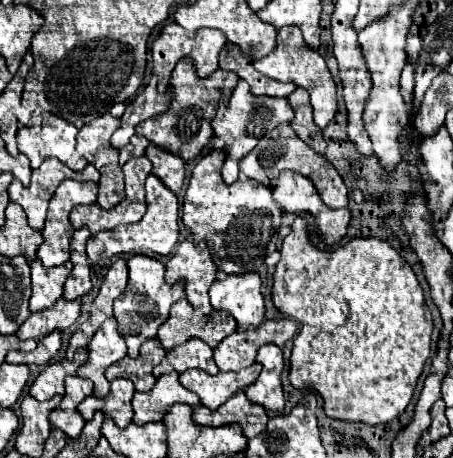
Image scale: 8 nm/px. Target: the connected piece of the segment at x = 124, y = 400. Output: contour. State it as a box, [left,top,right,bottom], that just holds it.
[80,378,134,428]

